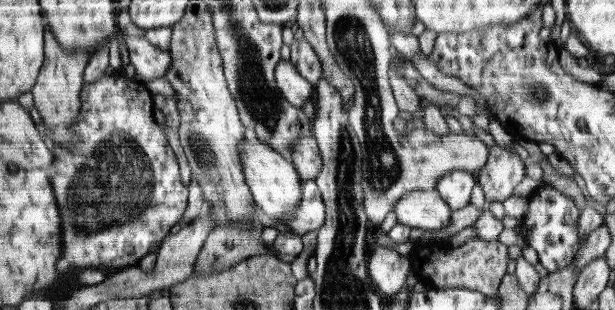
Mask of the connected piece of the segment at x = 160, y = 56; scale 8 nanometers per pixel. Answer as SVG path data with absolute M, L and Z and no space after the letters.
M122 32L119 35L124 38L124 46L129 52L130 62L140 82L155 80L166 75L166 71L173 64L169 51L154 46L145 35L126 35Z

